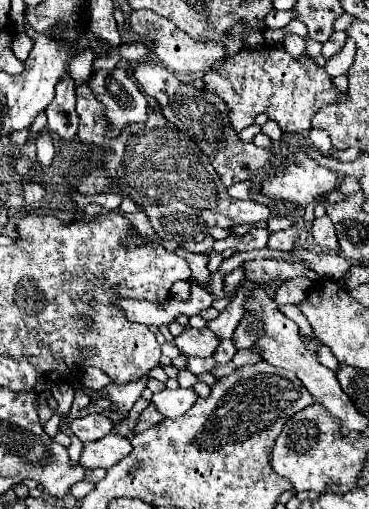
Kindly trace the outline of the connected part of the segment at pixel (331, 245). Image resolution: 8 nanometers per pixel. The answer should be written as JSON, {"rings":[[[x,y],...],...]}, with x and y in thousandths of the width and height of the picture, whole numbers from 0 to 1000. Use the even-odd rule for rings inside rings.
{"rings":[[[867,424],[846,436],[846,464],[878,491],[911,495],[921,487],[916,468],[911,468],[911,448],[900,444],[889,424]]]}

